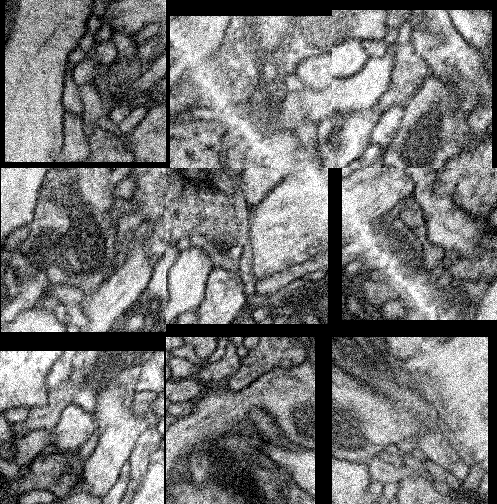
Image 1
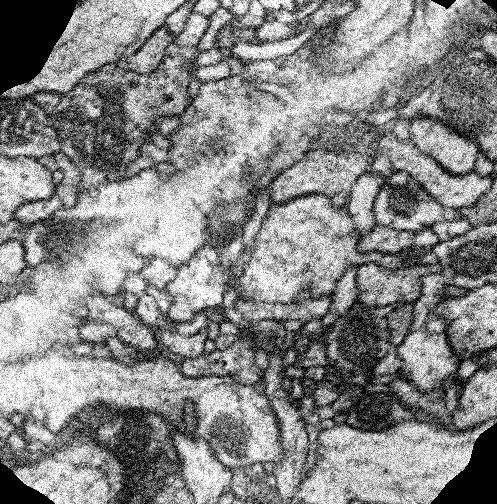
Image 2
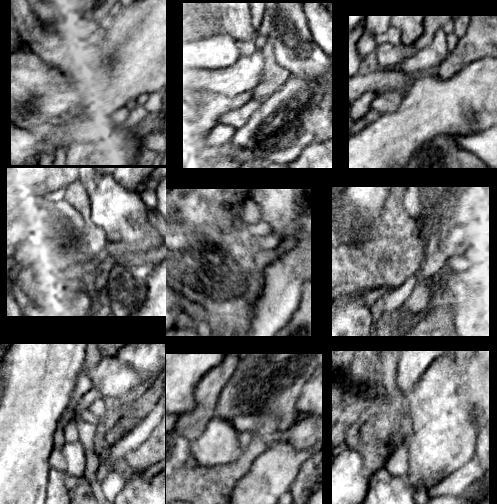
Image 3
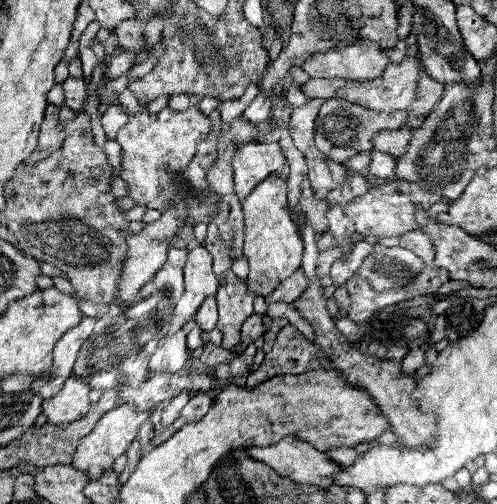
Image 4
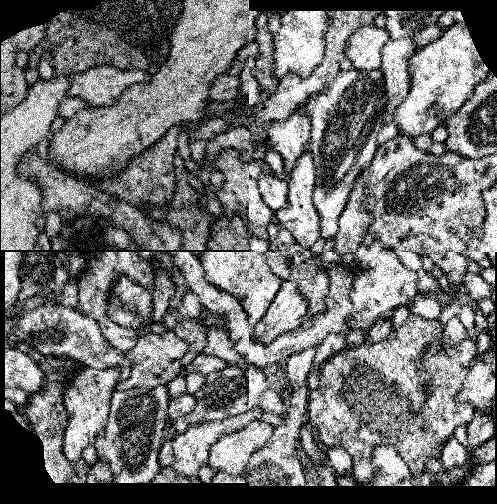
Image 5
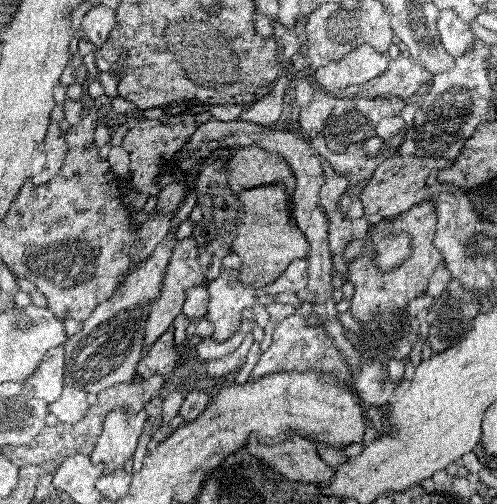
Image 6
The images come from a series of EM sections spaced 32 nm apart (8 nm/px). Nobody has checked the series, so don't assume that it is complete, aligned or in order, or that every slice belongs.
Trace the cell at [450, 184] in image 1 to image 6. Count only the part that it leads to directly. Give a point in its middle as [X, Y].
[486, 155]

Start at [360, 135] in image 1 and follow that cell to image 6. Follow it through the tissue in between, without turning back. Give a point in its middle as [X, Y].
[349, 130]

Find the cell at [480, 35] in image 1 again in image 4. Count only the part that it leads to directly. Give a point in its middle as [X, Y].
[483, 40]

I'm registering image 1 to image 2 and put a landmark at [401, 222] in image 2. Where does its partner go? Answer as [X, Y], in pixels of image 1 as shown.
[343, 157]

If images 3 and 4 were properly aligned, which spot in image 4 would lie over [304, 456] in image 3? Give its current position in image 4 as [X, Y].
[145, 416]

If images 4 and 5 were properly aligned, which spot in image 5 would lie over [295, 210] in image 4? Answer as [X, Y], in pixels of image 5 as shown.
[230, 307]

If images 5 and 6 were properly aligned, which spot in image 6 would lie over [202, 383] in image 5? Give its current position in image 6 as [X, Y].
[363, 146]

